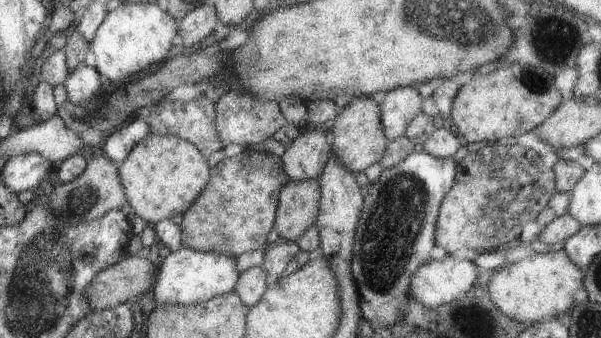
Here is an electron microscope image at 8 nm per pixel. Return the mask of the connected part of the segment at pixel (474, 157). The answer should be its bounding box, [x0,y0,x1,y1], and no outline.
[435,140,557,255]

